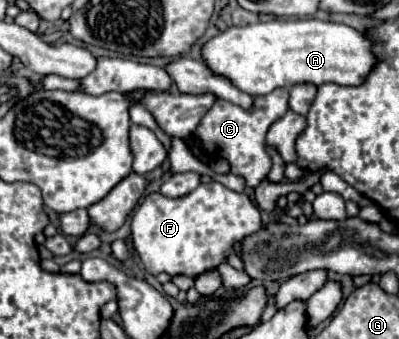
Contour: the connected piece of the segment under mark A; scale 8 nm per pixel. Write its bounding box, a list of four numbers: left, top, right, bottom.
[201,19,375,97]

